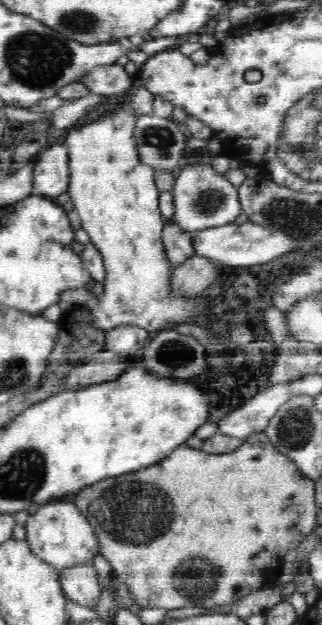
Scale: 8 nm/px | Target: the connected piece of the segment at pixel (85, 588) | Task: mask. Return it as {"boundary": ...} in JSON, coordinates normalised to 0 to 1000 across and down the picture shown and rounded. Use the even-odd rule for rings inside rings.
{"boundary":[[[286,901],[193,910],[186,923],[202,957],[255,970],[292,970],[320,946]]]}

